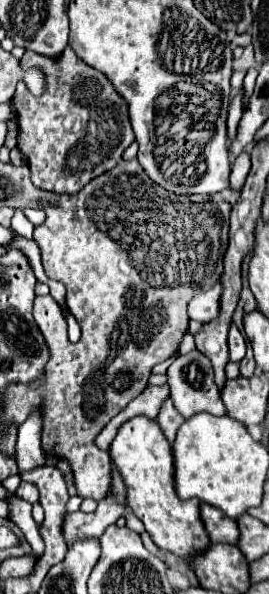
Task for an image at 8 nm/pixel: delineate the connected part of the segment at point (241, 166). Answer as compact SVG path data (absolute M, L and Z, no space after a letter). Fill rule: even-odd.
M240 153L234 167L232 167L232 173L230 173L230 187L242 189L248 171L250 171L250 157L248 157L248 153Z

